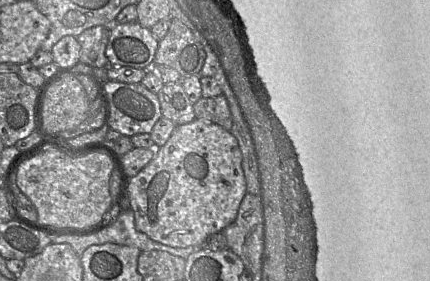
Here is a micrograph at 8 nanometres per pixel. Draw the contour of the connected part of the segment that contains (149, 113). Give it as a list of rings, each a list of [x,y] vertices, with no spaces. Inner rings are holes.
[[[108,80],[100,83],[109,128],[125,136],[149,132],[158,116],[159,103],[153,91],[139,81]]]

